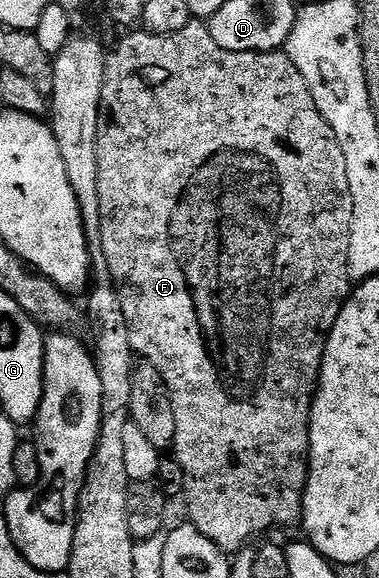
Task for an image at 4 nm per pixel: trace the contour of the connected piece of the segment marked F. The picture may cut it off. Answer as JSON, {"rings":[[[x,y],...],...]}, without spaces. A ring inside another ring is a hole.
{"rings":[[[191,19],[184,31],[176,31],[172,35],[147,33],[145,31],[130,31],[126,38],[113,50],[109,50],[106,66],[104,67],[104,91],[102,92],[102,106],[98,120],[98,146],[96,159],[100,167],[100,237],[104,239],[104,255],[108,255],[108,267],[112,271],[114,287],[120,295],[120,307],[124,307],[124,319],[128,323],[130,345],[139,358],[153,363],[156,371],[164,379],[170,392],[172,407],[176,415],[176,439],[172,446],[172,453],[178,458],[180,467],[184,471],[186,487],[184,500],[190,504],[189,520],[204,535],[210,539],[223,553],[237,555],[251,544],[253,537],[269,531],[273,525],[290,525],[299,520],[302,515],[302,500],[306,490],[306,476],[310,470],[310,408],[314,405],[314,392],[318,390],[318,376],[322,370],[322,356],[326,350],[326,340],[330,338],[332,327],[346,305],[352,292],[352,282],[348,275],[348,247],[352,235],[354,222],[354,204],[352,191],[348,187],[348,163],[344,163],[344,151],[332,131],[332,127],[320,115],[316,103],[312,99],[312,91],[308,83],[304,83],[304,75],[292,63],[292,59],[284,51],[273,53],[249,53],[248,51],[224,51],[216,39],[212,39],[209,24],[198,19]]]}

